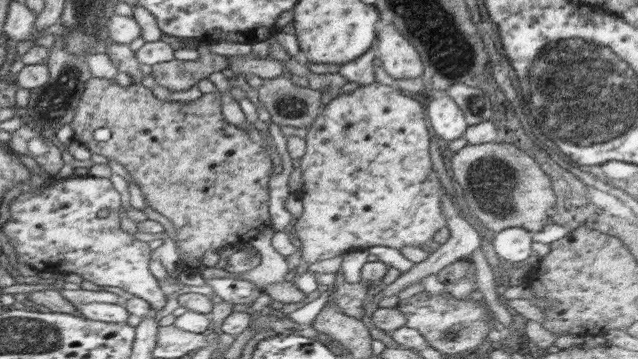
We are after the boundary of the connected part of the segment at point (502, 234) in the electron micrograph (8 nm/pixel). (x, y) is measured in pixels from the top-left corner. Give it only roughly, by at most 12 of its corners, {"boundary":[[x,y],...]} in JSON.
{"boundary":[[518,226],[492,240],[496,255],[514,264],[532,255],[531,234]]}

